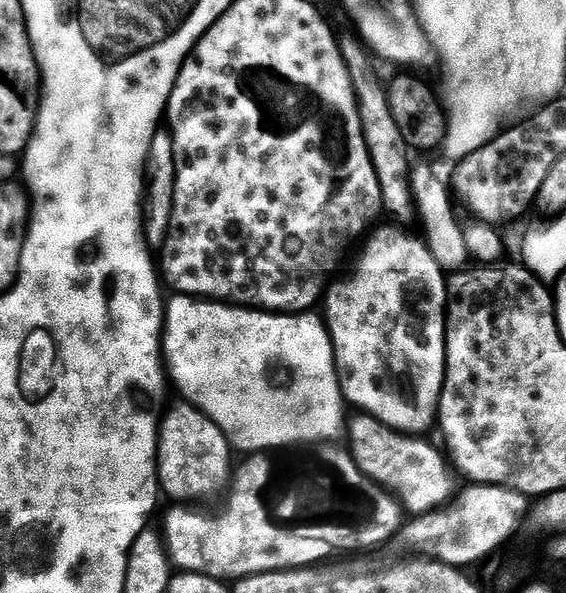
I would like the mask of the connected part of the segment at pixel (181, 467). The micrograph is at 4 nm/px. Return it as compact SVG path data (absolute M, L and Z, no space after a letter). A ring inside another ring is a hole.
M186 401L180 402L180 404L180 407L173 408L167 416L164 414L159 424L159 486L162 494L166 496L166 498L168 495L169 498L175 499L171 501L178 501L183 505L195 505L195 502L197 502L198 499L211 499L218 493L219 490L222 489L222 487L224 490L224 488L228 486L229 480L233 475L233 462L231 463L233 448L227 441L227 434L222 431L222 429L220 429L220 427L218 427L216 423L214 423L212 419L206 415L206 413L204 413L204 411L197 410L196 407L192 407L191 404Z

